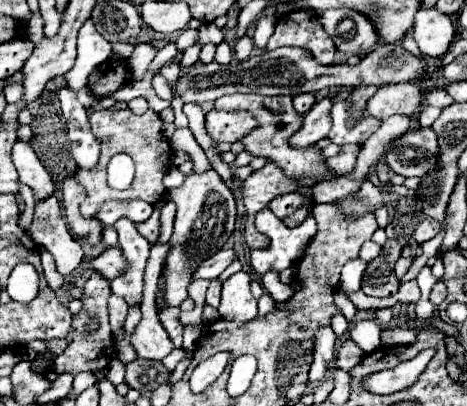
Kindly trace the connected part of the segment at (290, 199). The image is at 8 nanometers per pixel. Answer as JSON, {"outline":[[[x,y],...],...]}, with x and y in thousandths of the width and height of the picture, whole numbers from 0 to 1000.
{"outline":[[[606,478],[606,483],[589,488],[589,493],[576,502],[576,512],[585,517],[585,527],[589,527],[593,537],[610,537],[610,532],[619,532],[623,522],[632,522],[636,512],[645,512],[649,502],[653,502],[653,488],[649,488],[645,478]]]}

